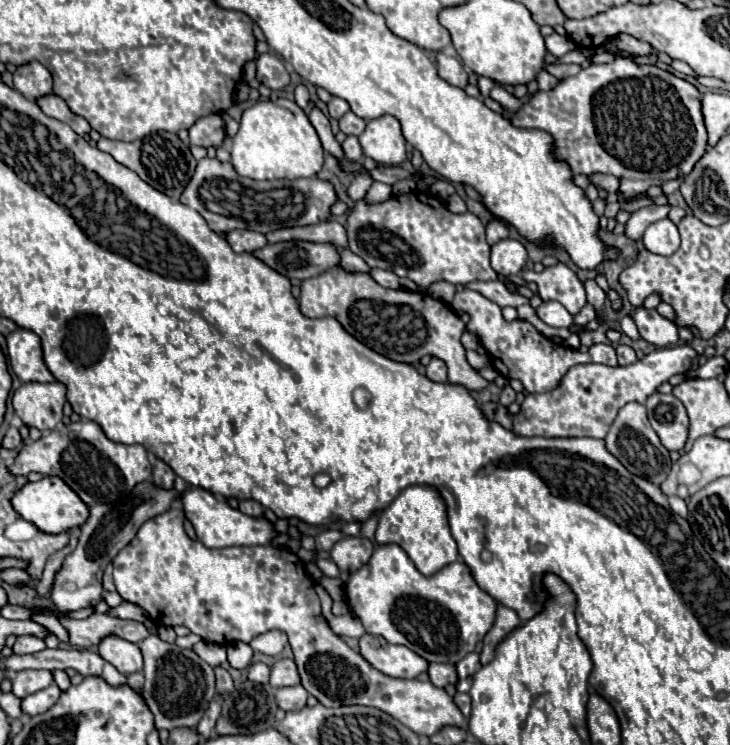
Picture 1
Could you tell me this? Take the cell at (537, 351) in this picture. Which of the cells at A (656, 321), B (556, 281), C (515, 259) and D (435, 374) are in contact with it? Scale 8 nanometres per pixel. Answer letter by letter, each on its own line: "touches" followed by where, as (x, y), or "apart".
A: apart
B: apart
C: apart
D: apart

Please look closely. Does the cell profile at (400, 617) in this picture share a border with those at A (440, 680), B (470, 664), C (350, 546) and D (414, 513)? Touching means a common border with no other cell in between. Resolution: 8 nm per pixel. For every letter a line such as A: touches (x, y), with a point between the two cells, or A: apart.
A: touches (442, 662)
B: touches (463, 656)
C: touches (364, 563)
D: touches (413, 561)

